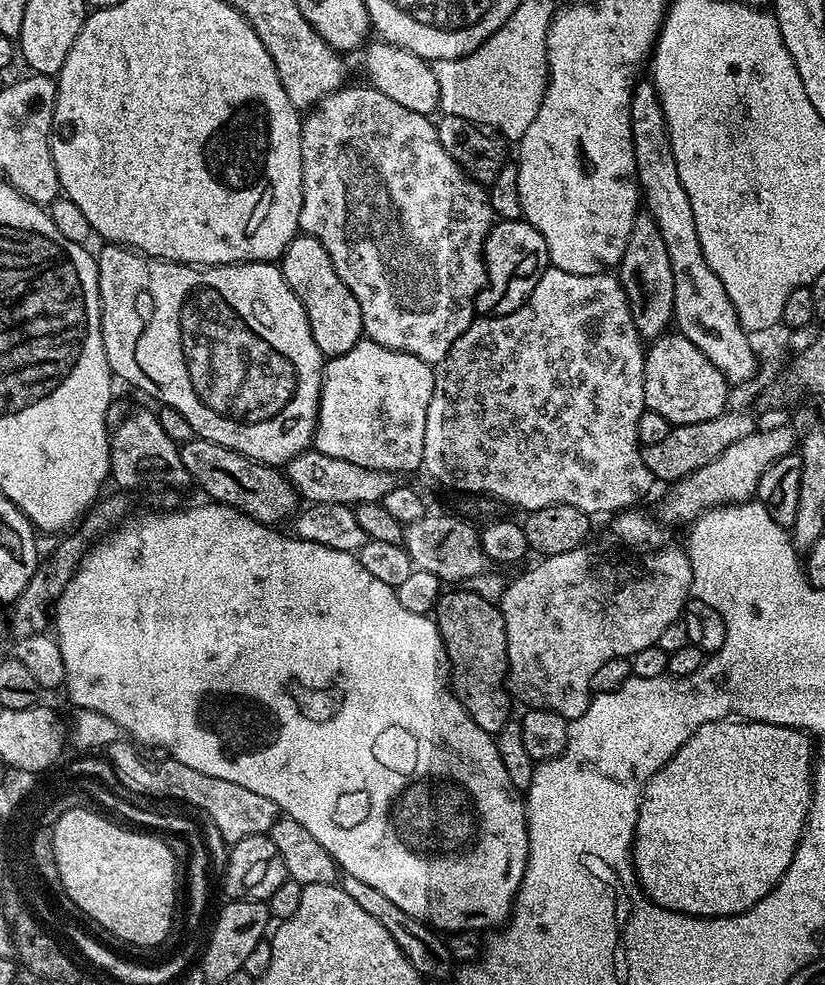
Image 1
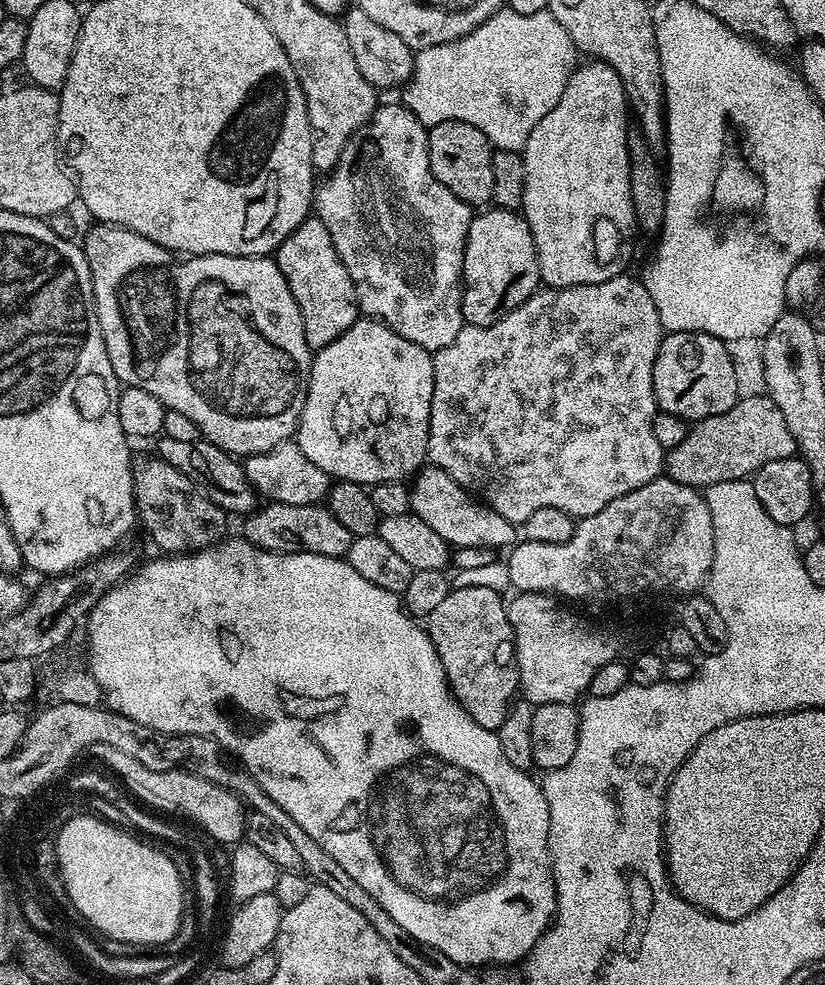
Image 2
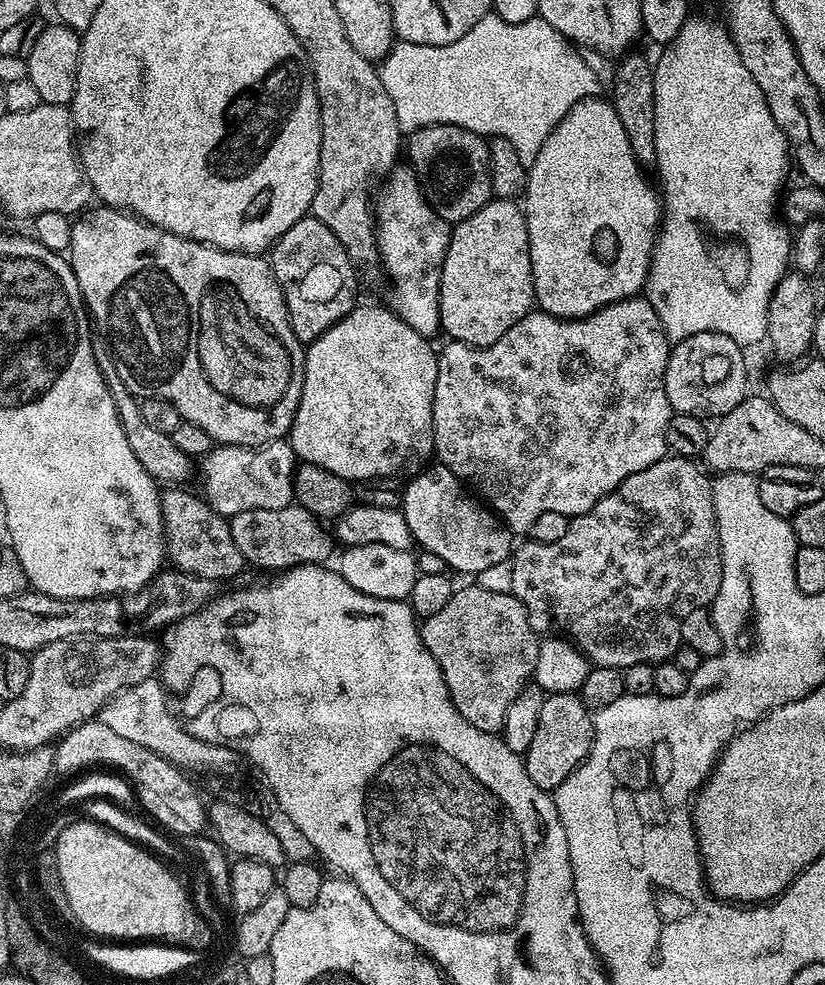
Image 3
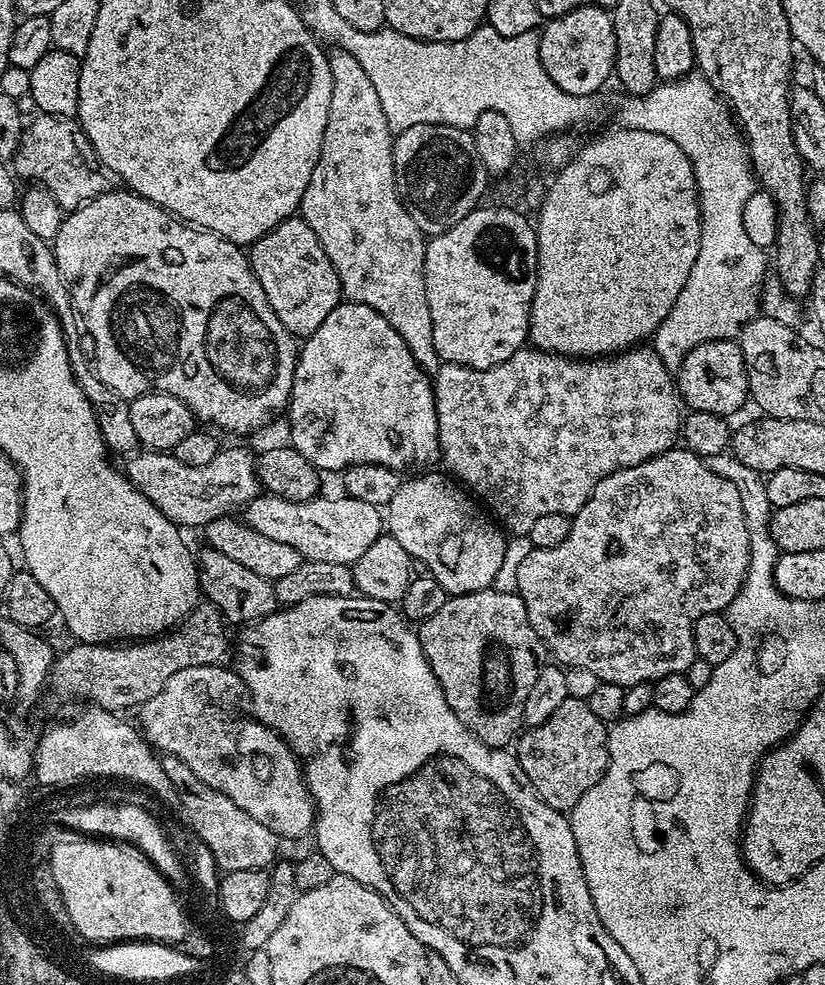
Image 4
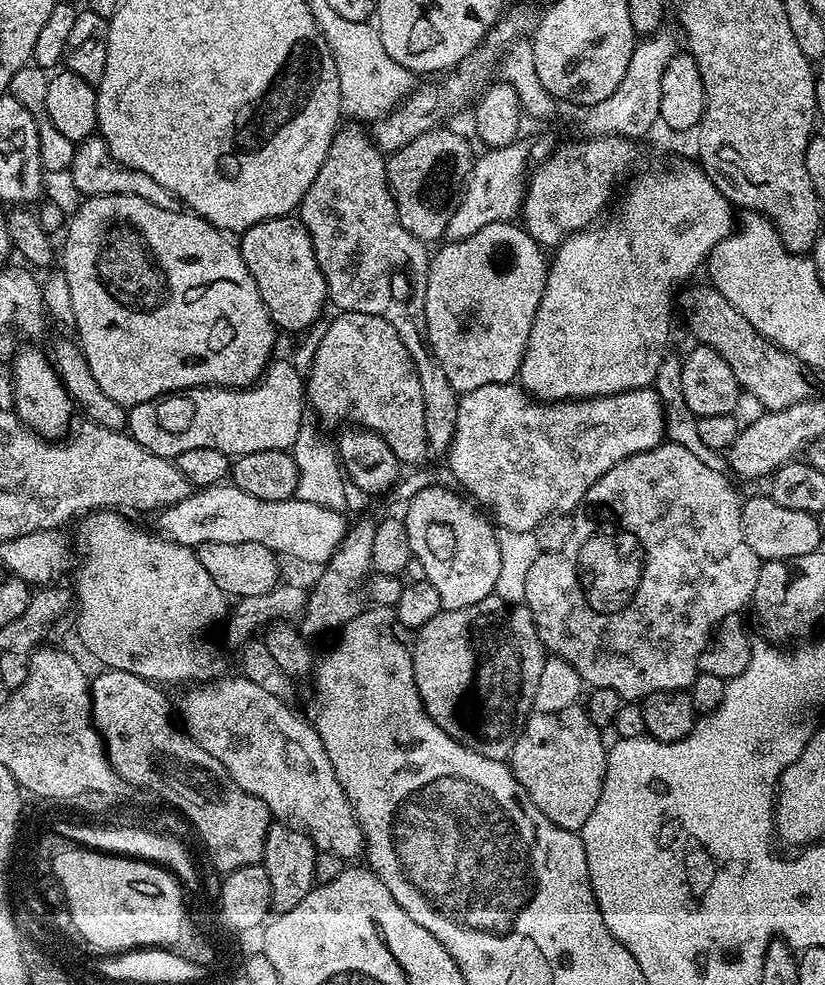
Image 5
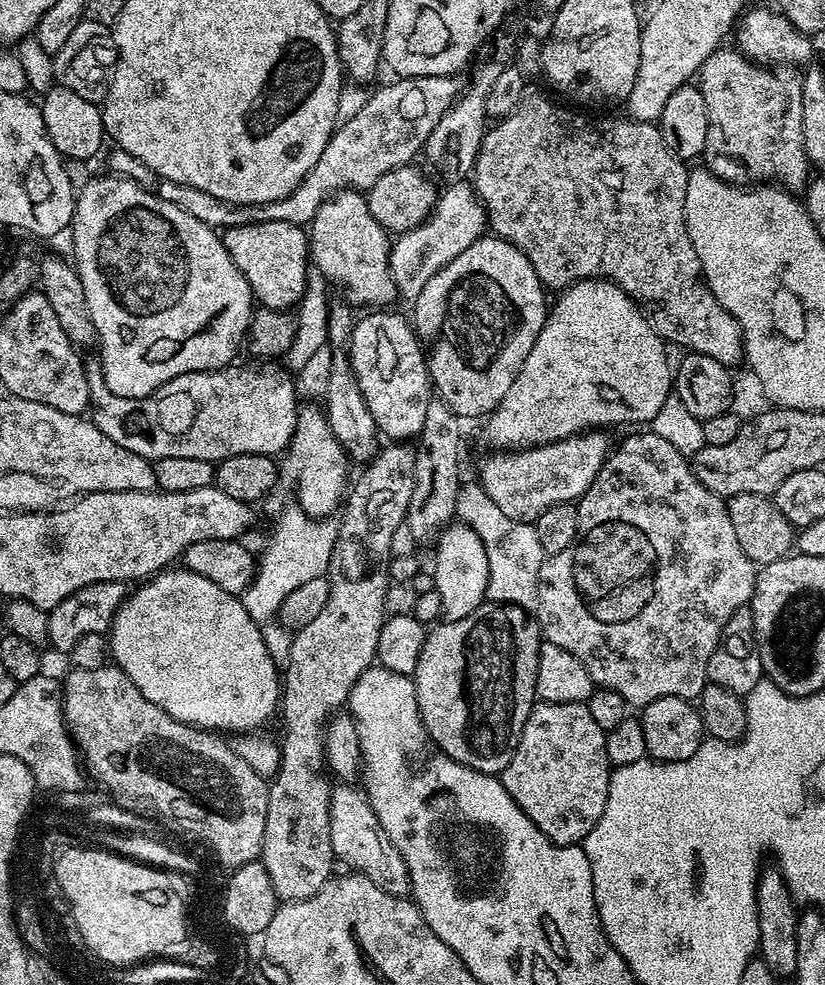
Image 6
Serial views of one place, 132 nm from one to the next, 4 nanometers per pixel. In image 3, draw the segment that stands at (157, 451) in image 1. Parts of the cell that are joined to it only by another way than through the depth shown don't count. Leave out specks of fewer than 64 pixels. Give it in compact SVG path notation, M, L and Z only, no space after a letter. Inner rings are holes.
M168 486L160 493L164 523L164 547L171 567L198 578L223 582L246 568L244 555L234 546L230 523L218 515L199 495L183 492L180 486Z

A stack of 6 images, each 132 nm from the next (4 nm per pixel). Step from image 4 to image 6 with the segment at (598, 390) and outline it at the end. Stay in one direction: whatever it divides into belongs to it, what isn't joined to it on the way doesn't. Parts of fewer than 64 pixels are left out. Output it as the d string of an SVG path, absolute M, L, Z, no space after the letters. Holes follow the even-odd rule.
M589 430L549 444L525 446L519 450L496 450L493 456L485 458L478 483L506 518L533 523L550 506L570 504L584 495L614 448L604 432L607 431Z

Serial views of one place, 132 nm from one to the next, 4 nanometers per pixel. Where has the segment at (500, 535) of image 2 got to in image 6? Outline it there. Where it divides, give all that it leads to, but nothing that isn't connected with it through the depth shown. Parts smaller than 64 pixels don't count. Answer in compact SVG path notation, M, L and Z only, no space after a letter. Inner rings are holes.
M454 522L443 529L436 540L433 589L441 598L441 619L458 621L473 612L487 597L489 563L481 539L467 524Z

